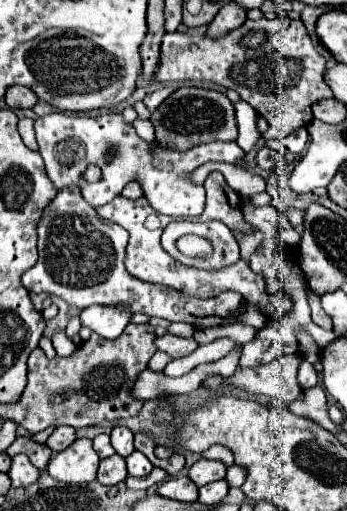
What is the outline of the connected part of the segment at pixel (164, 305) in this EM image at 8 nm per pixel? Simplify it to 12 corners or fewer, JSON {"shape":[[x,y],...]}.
{"shape":[[77,188],[37,224],[31,292],[81,310],[195,328],[235,322],[239,292],[203,300],[131,276],[127,230]]}

